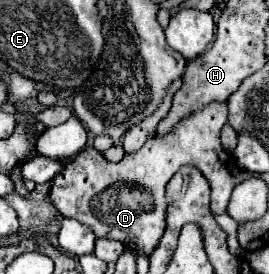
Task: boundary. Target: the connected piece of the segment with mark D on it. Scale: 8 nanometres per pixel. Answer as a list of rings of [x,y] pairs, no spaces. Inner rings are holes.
[[[212,102],[208,108],[202,108],[200,112],[182,120],[168,138],[162,140],[162,138],[154,136],[140,150],[124,154],[124,158],[116,164],[104,160],[102,154],[98,154],[94,148],[84,148],[82,154],[76,154],[74,160],[68,162],[66,170],[52,180],[52,188],[50,188],[50,194],[48,194],[50,202],[54,204],[54,208],[64,218],[74,218],[74,220],[90,226],[92,232],[98,238],[114,238],[114,240],[120,240],[120,242],[128,240],[128,244],[134,246],[134,250],[138,254],[142,254],[142,252],[150,254],[156,248],[158,240],[162,238],[162,232],[164,232],[164,226],[166,226],[166,220],[164,220],[164,212],[166,212],[164,186],[182,164],[196,166],[202,172],[202,176],[206,176],[206,180],[212,188],[210,210],[214,214],[224,214],[234,186],[252,176],[250,172],[244,172],[242,168],[238,168],[236,162],[232,160],[232,154],[226,152],[220,144],[220,132],[224,128],[224,124],[228,122],[226,116],[228,116],[228,104]]]

